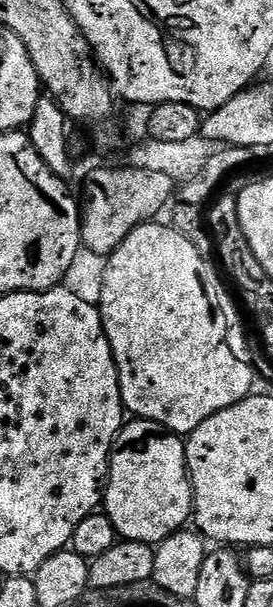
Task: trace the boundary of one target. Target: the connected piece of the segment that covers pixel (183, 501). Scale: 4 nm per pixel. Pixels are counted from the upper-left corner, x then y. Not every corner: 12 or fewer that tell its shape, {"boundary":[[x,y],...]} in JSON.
{"boundary":[[128,420],[105,512],[155,547],[192,520],[184,438]]}

